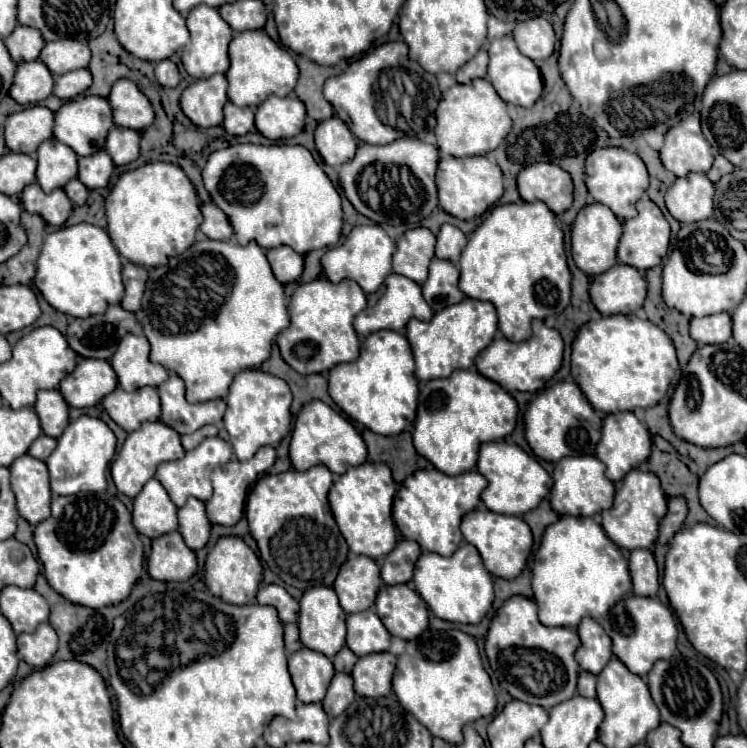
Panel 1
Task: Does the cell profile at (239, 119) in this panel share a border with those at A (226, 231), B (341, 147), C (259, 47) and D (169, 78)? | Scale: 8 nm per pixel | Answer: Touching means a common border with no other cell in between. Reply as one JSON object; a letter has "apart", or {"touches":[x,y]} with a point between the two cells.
{"A":"apart","B":"apart","C":{"touches":[240,105]},"D":"apart"}

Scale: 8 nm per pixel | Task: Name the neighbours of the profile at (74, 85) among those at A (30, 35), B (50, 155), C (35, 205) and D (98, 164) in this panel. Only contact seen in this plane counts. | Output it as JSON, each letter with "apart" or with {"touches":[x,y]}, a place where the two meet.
{"A":"apart","B":"apart","C":"apart","D":"apart"}

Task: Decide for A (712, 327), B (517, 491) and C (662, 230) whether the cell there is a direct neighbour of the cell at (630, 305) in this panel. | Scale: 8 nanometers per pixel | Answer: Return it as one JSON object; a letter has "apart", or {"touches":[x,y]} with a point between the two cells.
{"A":"apart","B":"apart","C":{"touches":[631,266]}}

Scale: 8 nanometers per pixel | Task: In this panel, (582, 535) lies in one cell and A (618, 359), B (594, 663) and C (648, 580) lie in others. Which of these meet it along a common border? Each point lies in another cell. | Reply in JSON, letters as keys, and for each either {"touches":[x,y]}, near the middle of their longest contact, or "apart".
{"A":"apart","B":{"touches":[585,618]},"C":{"touches":[630,574]}}

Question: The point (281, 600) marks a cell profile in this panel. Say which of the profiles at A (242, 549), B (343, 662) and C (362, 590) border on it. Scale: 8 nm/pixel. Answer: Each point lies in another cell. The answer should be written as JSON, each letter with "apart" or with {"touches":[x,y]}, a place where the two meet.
{"A":{"touches":[257,591]},"B":"apart","C":"apart"}

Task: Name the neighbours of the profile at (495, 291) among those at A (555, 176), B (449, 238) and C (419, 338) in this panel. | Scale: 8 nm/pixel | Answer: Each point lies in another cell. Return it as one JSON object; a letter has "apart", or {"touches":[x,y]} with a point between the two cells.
{"A":{"touches":[542,202]},"B":{"touches":[462,251]},"C":{"touches":[492,304]}}

